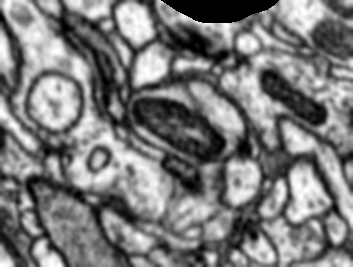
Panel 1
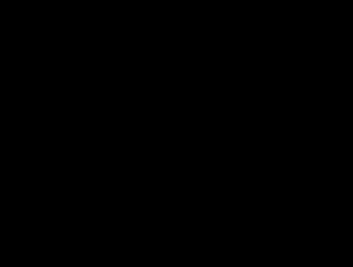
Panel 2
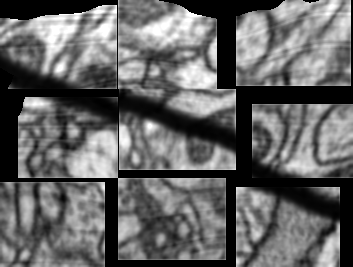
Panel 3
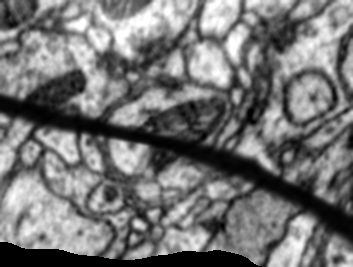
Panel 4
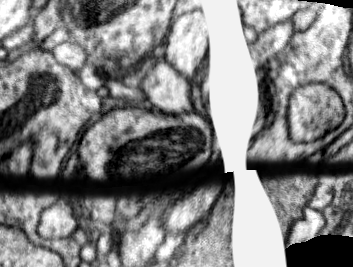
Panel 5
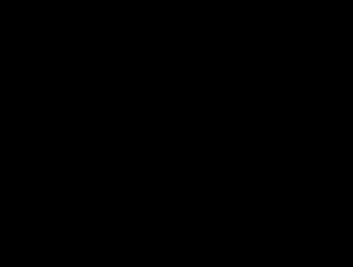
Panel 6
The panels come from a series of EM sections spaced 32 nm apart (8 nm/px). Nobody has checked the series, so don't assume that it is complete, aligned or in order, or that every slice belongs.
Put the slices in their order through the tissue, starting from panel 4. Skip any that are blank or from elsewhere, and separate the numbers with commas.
4, 1, 5, 3

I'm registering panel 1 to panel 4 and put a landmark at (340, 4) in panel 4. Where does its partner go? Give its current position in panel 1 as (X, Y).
(19, 3)

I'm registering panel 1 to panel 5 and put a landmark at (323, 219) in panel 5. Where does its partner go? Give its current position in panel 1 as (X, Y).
(31, 247)

